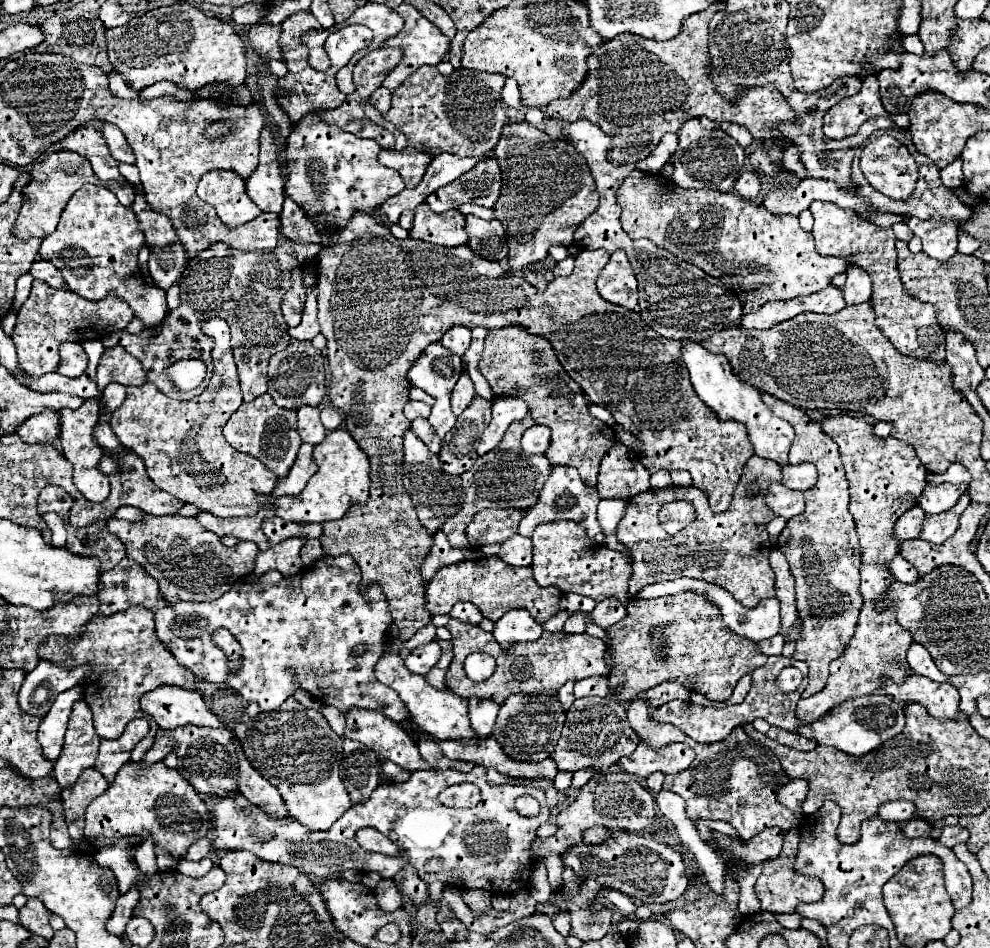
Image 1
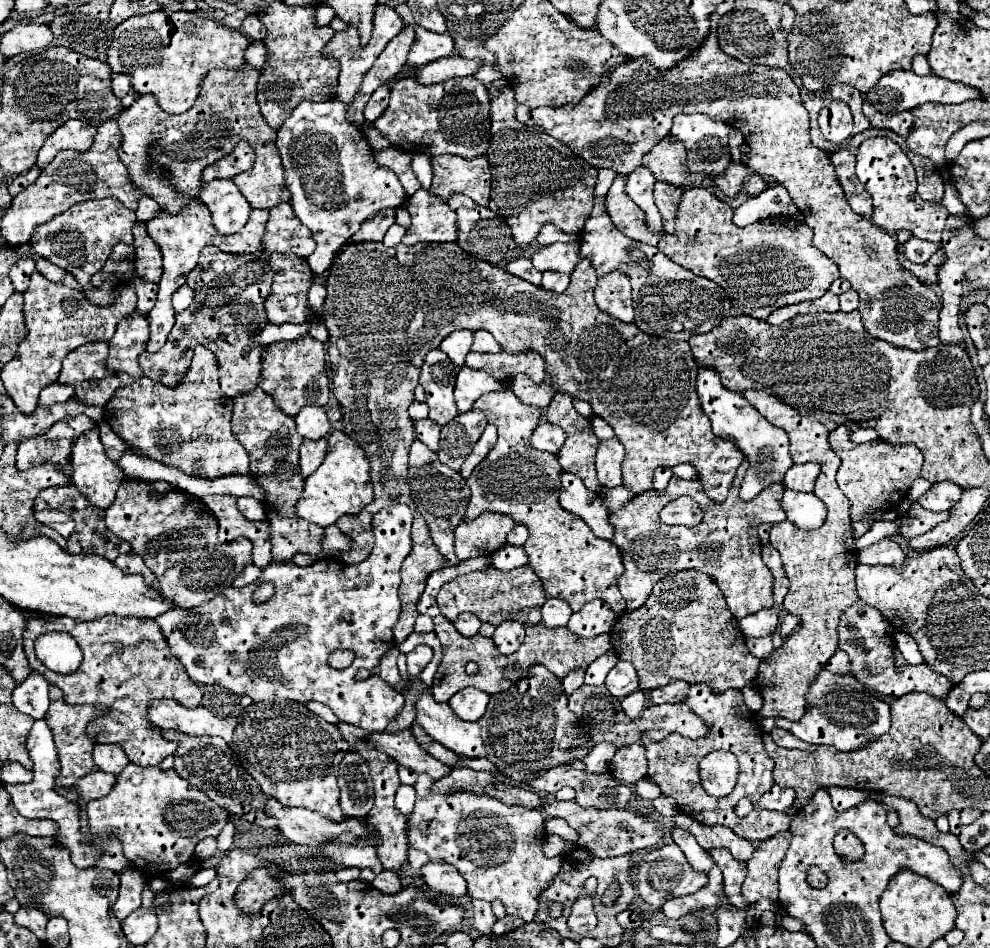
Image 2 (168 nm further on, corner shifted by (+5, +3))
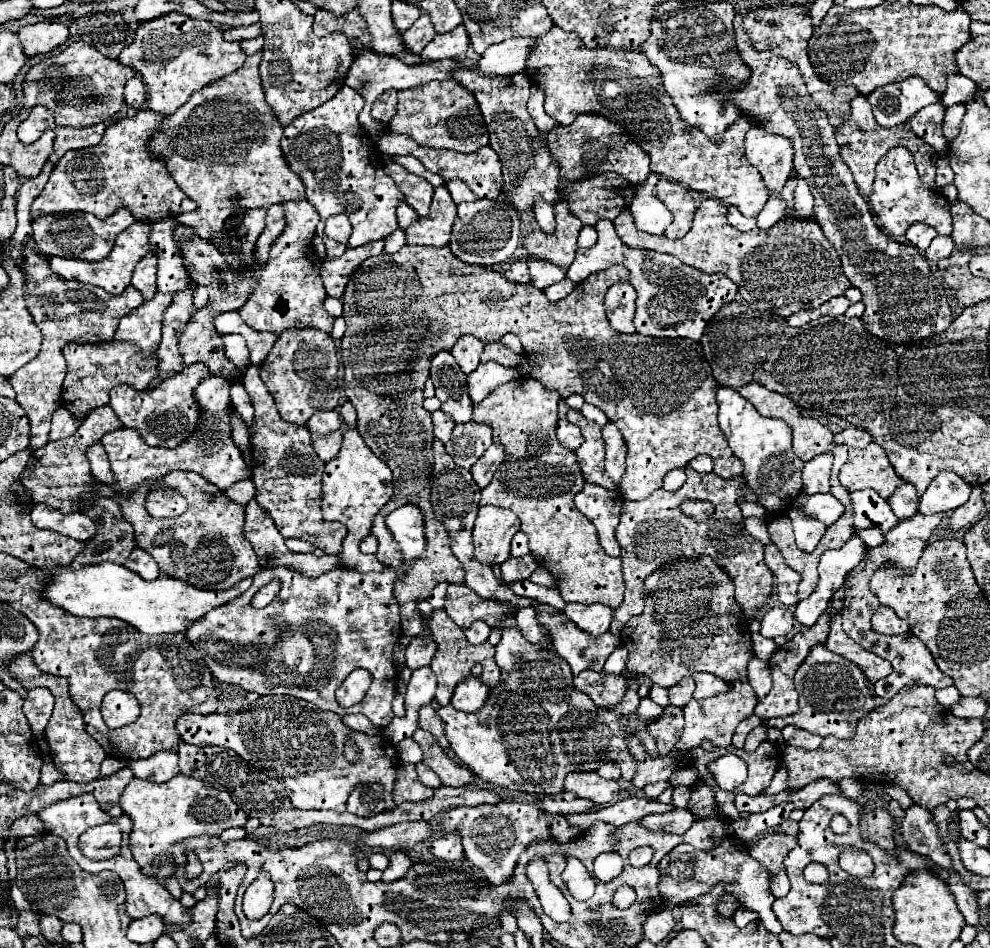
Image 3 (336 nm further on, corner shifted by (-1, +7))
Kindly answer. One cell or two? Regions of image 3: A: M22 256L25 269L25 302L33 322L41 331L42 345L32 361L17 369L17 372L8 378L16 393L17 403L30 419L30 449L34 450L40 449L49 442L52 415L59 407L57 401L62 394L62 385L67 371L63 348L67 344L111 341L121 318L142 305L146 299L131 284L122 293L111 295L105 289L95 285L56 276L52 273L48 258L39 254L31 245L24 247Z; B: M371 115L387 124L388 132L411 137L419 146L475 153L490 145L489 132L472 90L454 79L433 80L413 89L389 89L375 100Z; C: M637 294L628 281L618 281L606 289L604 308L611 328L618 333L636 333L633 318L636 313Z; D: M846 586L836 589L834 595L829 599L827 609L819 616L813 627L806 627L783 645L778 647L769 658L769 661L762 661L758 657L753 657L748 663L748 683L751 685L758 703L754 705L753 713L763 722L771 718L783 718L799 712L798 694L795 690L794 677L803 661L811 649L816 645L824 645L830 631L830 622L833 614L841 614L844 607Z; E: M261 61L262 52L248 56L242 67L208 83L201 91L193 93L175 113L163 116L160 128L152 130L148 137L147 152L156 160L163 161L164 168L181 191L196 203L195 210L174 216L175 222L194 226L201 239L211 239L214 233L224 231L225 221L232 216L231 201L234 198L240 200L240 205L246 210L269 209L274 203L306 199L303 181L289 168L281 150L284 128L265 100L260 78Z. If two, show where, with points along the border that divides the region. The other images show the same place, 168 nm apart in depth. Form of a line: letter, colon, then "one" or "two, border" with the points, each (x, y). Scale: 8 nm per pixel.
A: one
B: two, border (398, 90), (396, 109), (387, 125)
C: one
D: two, border (768, 662), (771, 687), (768, 693), (758, 701)
E: one

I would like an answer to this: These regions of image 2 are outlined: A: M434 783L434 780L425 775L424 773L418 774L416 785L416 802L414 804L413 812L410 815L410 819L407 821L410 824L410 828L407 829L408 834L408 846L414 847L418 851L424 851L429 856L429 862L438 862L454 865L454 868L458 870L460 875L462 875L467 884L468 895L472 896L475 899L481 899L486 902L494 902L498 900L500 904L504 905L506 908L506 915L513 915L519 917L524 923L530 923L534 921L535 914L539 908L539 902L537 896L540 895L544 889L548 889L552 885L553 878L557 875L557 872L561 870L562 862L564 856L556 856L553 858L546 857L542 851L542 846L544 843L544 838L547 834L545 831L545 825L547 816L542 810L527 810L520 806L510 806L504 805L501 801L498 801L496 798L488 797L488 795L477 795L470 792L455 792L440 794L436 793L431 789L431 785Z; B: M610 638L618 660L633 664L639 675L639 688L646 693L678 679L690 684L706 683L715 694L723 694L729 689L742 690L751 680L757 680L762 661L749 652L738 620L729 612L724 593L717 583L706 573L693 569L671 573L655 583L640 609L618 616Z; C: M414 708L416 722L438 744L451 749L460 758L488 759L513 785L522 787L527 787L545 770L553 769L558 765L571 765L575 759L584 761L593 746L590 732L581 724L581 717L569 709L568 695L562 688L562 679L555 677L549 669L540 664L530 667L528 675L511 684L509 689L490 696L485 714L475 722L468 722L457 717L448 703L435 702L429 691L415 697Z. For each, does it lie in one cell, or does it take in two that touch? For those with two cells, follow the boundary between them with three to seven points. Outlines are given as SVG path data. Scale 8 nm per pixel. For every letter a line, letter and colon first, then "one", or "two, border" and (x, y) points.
A: one
B: one
C: one

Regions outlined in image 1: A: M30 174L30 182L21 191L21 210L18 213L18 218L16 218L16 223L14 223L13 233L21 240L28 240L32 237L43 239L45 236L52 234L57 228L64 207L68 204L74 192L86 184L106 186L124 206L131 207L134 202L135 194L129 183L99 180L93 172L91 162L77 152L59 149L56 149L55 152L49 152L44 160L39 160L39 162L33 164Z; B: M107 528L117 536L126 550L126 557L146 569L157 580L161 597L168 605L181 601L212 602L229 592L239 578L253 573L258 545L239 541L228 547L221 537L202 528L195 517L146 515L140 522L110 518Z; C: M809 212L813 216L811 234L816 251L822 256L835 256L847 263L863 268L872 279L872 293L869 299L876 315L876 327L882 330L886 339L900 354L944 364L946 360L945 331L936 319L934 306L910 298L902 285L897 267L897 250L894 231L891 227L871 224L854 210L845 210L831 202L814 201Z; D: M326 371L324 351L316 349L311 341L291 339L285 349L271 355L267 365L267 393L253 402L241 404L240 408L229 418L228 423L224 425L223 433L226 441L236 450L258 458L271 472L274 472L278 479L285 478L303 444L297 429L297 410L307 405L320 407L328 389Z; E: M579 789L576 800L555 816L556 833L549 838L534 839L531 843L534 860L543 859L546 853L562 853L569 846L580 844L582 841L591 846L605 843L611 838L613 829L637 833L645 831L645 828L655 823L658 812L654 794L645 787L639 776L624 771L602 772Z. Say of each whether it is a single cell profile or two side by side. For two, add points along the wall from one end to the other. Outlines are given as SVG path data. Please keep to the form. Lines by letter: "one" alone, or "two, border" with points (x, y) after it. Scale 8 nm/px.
A: one
B: one
C: one
D: two, border (267, 392), (277, 405), (296, 411)
E: two, border (611, 830), (598, 824), (587, 828), (582, 833), (583, 840)

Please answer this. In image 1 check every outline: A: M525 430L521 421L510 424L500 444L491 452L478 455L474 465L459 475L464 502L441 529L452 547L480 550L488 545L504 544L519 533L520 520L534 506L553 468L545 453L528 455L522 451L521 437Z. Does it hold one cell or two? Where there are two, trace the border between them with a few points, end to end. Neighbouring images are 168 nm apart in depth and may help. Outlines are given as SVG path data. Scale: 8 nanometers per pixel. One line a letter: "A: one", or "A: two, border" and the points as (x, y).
A: two, border (526, 510), (518, 507), (493, 507), (478, 511), (465, 527), (466, 539), (470, 547)

